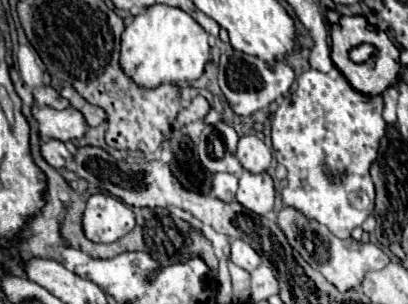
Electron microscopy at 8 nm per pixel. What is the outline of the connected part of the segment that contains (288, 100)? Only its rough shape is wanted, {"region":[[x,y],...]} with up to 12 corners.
{"region":[[308,70],[272,120],[282,204],[348,240],[374,212],[382,96]]}

